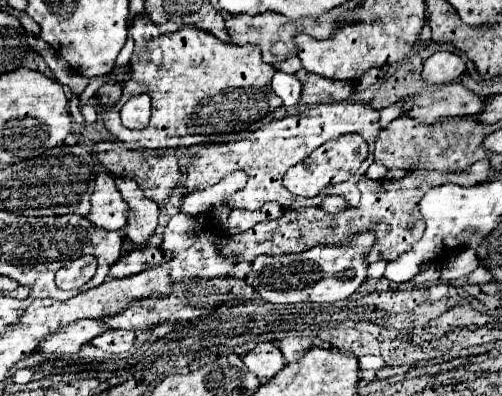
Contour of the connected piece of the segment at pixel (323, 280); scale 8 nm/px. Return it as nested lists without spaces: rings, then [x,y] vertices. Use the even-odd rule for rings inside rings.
[[[359,232],[355,238],[343,244],[325,246],[319,244],[301,254],[289,256],[261,256],[251,266],[247,284],[261,294],[263,300],[271,304],[299,304],[299,302],[317,302],[333,304],[349,298],[367,278],[367,254],[375,244],[371,232]],[[289,288],[289,290],[287,290]]]

